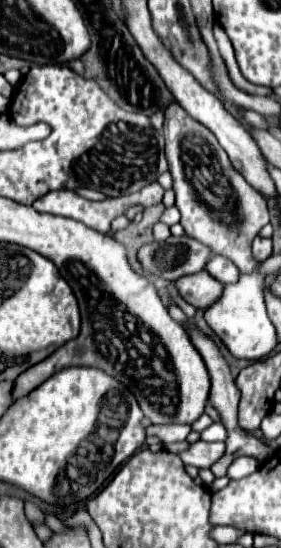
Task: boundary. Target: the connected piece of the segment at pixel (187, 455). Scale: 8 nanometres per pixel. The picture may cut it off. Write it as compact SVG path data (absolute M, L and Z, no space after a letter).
M196 441L188 449L180 451L178 457L184 465L194 465L198 469L208 469L212 463L216 463L224 453L224 443L206 443Z

